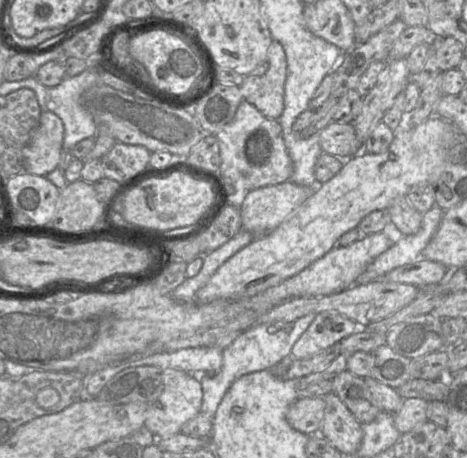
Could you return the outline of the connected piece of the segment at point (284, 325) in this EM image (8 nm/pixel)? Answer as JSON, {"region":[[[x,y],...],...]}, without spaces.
{"region":[[[308,314],[290,322],[271,322],[250,327],[241,332],[241,334],[223,350],[223,363],[221,370],[213,377],[208,377],[209,371],[197,371],[193,374],[200,381],[203,398],[201,413],[208,418],[213,419],[215,412],[230,388],[230,386],[241,376],[268,370],[285,357],[291,354],[291,349],[301,335],[308,329],[314,321],[316,314]]]}

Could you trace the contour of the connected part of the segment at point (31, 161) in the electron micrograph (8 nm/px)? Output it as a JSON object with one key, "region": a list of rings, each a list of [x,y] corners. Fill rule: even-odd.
{"region":[[[43,110],[31,140],[24,148],[24,173],[46,176],[58,167],[63,150],[64,125],[53,112]]]}

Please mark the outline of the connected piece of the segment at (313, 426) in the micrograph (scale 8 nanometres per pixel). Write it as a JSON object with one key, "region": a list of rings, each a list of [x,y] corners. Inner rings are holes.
{"region":[[[323,397],[301,398],[290,406],[286,419],[295,430],[312,435],[319,433],[325,408],[326,403]]]}

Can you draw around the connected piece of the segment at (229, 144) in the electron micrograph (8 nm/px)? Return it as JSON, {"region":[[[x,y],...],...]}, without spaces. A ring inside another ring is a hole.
{"region":[[[242,101],[233,121],[215,134],[220,150],[219,173],[224,184],[251,191],[291,179],[293,165],[278,120],[264,116],[253,104]]]}

